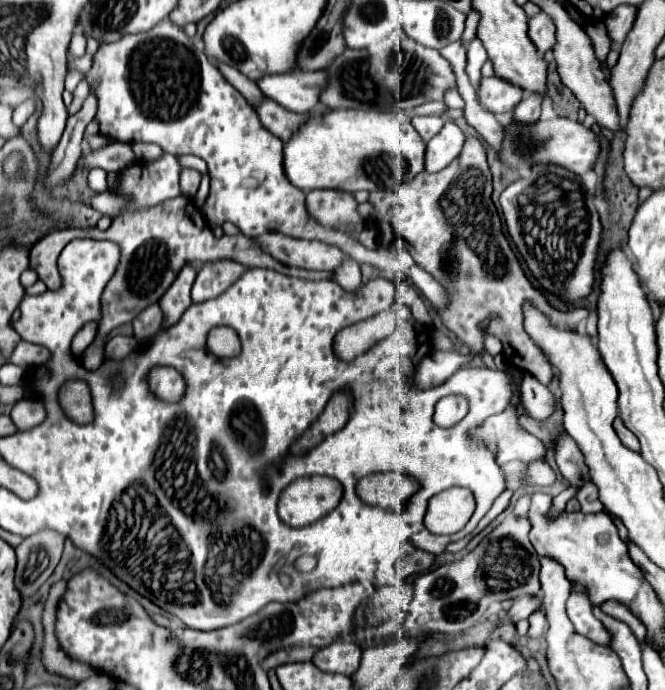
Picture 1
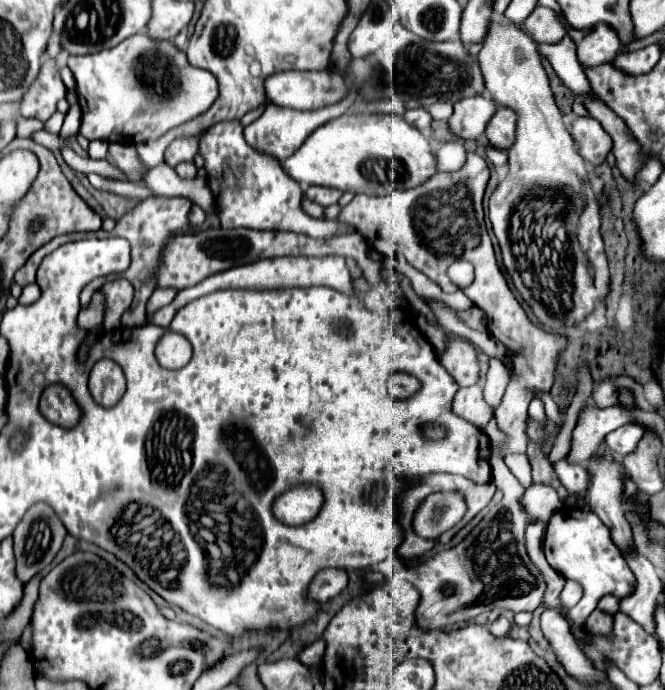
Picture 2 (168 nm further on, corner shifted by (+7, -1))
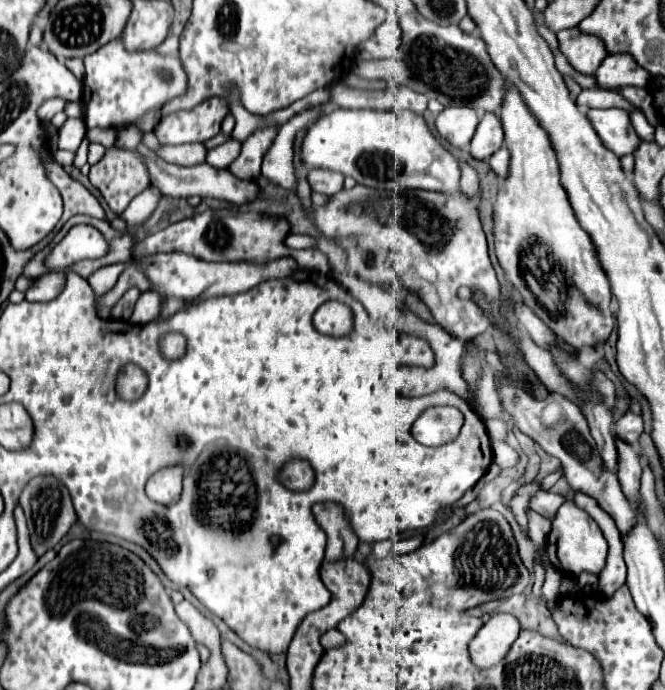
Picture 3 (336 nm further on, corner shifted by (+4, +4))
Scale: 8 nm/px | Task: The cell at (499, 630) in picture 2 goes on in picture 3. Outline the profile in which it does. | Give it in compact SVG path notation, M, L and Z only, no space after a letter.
M509 613L493 615L469 643L471 661L477 667L493 667L507 655L517 635L519 635L519 621L513 615Z

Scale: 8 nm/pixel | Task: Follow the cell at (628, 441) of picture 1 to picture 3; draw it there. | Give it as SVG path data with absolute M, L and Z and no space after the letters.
M625 413L621 419L615 423L615 435L621 437L623 441L631 443L633 447L639 447L639 437L643 433L643 419L641 415L635 413Z

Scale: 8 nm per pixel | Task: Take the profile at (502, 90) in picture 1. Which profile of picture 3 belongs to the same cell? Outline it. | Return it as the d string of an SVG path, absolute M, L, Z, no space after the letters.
M447 107L435 119L439 135L457 149L469 145L477 123L477 113L471 107Z

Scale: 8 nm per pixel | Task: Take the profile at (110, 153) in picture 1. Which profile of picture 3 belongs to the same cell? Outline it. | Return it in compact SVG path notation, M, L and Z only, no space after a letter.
M143 143L137 147L137 151L145 157L145 163L149 167L149 175L151 175L151 185L157 187L163 195L167 197L191 197L191 195L199 195L199 197L215 197L215 199L223 199L229 201L233 205L245 205L251 203L259 197L261 189L255 181L243 181L237 179L235 175L231 175L229 169L215 169L207 163L201 165L193 165L193 167L181 167L181 165L171 165L165 163L163 159L159 159L151 149L147 149Z

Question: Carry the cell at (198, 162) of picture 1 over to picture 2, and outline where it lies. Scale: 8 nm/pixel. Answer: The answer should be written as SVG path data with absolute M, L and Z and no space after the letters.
M178 138L174 140L164 154L168 166L178 166L180 162L192 162L198 154L198 138Z

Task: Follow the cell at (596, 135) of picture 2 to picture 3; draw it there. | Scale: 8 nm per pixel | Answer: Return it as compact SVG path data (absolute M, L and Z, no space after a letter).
M589 109L589 121L593 123L597 135L615 155L631 155L639 147L641 139L637 137L629 111L623 109Z

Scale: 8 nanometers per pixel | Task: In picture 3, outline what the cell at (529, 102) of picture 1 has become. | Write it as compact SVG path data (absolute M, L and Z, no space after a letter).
M483 113L481 123L477 125L477 131L469 143L469 153L473 159L485 161L489 159L499 147L503 145L503 127L499 123L497 115Z

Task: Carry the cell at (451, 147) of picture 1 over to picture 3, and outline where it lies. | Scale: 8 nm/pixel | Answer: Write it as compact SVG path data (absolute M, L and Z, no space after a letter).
M463 163L461 165L461 191L467 195L467 197L475 197L477 191L479 191L479 181L477 181L477 173L471 165Z

